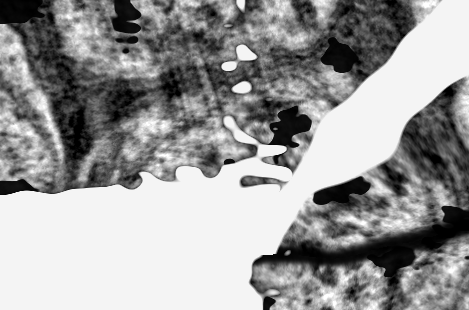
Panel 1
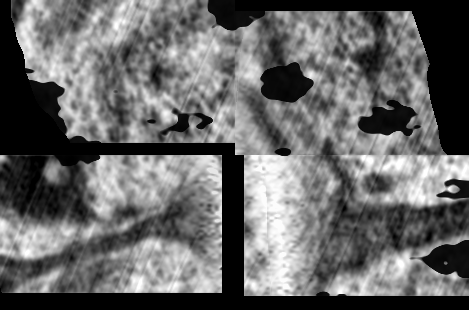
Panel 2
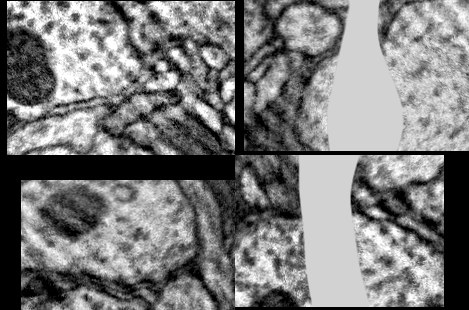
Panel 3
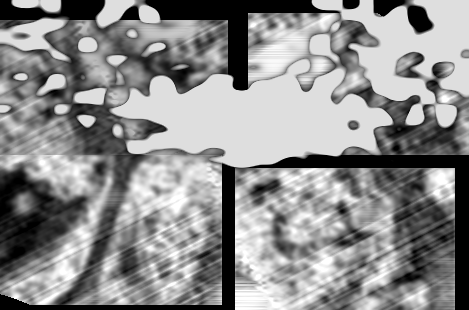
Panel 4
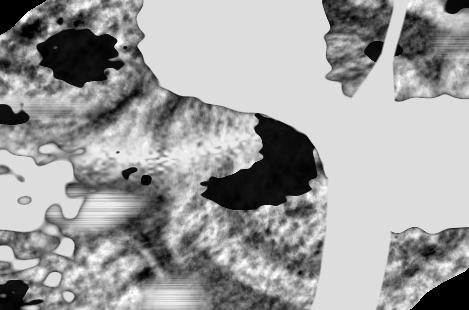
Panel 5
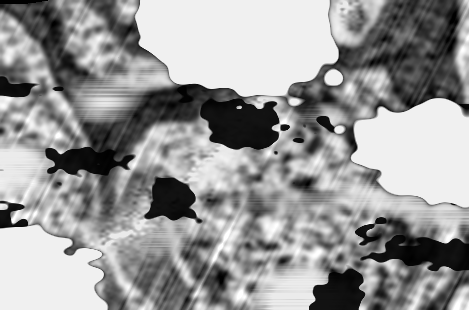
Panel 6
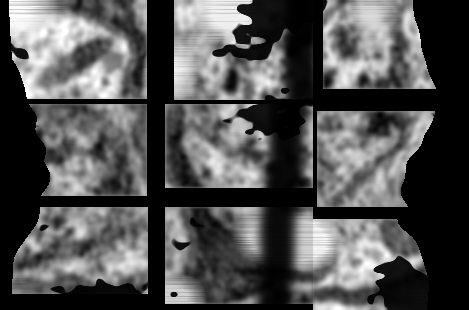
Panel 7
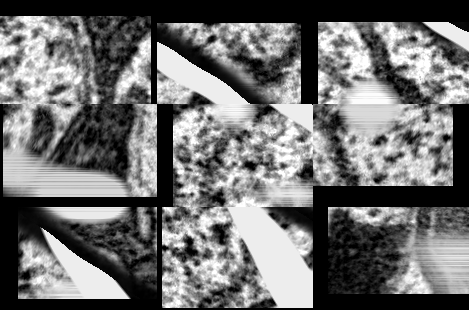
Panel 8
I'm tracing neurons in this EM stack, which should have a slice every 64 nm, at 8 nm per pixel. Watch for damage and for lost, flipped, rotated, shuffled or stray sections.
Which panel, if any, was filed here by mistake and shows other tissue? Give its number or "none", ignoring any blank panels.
3

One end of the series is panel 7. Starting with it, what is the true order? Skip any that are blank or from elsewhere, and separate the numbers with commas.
7, 1, 6, 8, 5, 2, 4

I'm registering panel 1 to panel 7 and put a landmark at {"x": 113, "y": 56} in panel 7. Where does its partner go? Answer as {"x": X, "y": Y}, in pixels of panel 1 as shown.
{"x": 296, "y": 26}

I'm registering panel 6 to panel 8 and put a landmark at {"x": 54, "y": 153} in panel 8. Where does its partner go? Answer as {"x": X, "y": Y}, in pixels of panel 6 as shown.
{"x": 376, "y": 36}

